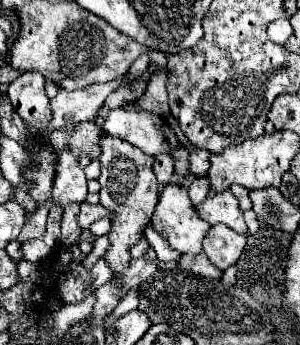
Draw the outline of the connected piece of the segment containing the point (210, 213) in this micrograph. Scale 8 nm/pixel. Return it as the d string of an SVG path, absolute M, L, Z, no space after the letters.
M210 190L206 200L196 204L194 210L198 212L198 216L202 220L206 220L208 224L226 224L230 226L234 232L246 234L246 224L242 220L242 212L238 208L238 200L234 198L234 194L230 190L222 190L222 192L214 192Z

